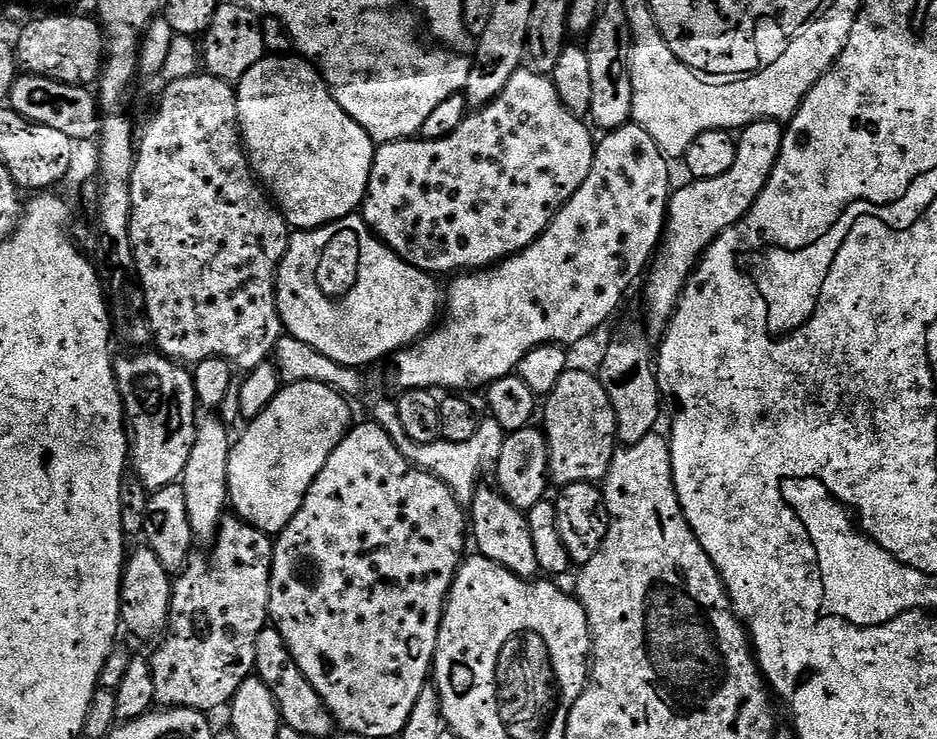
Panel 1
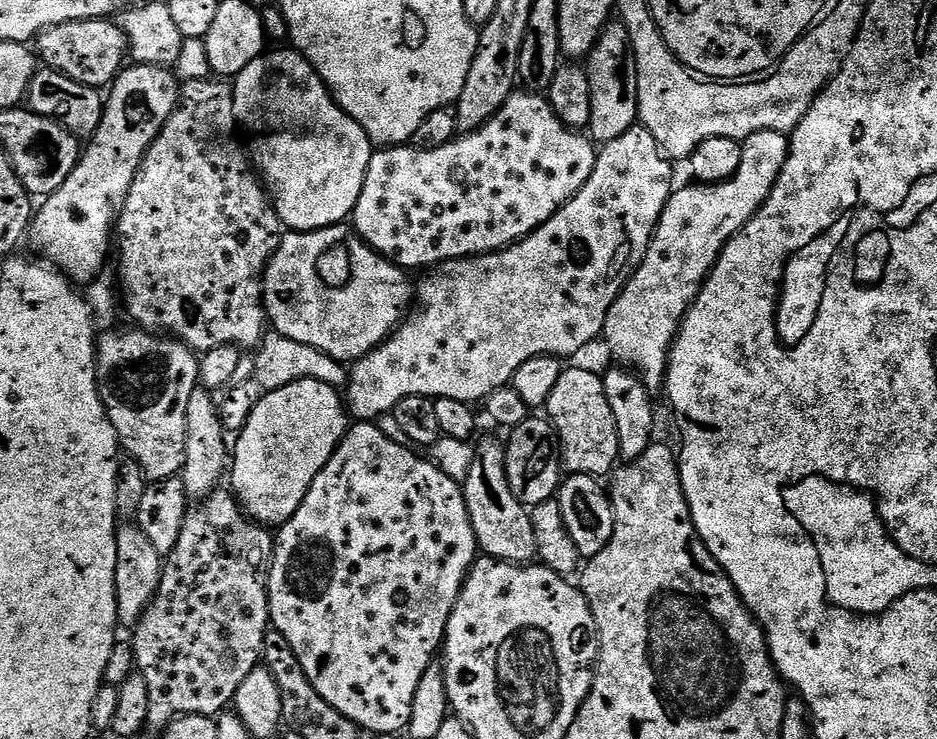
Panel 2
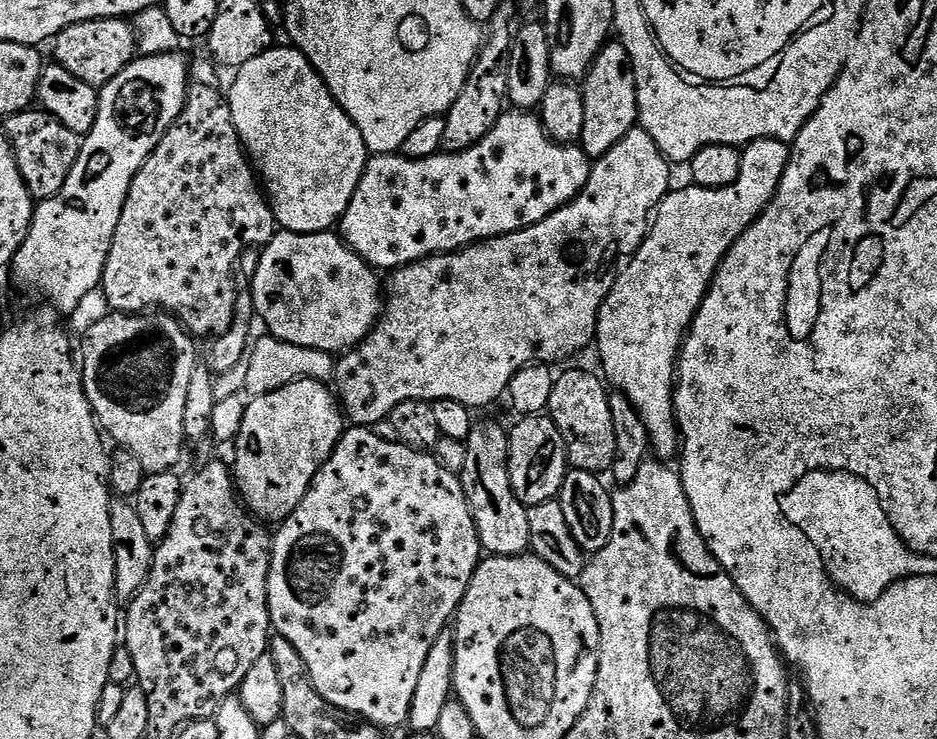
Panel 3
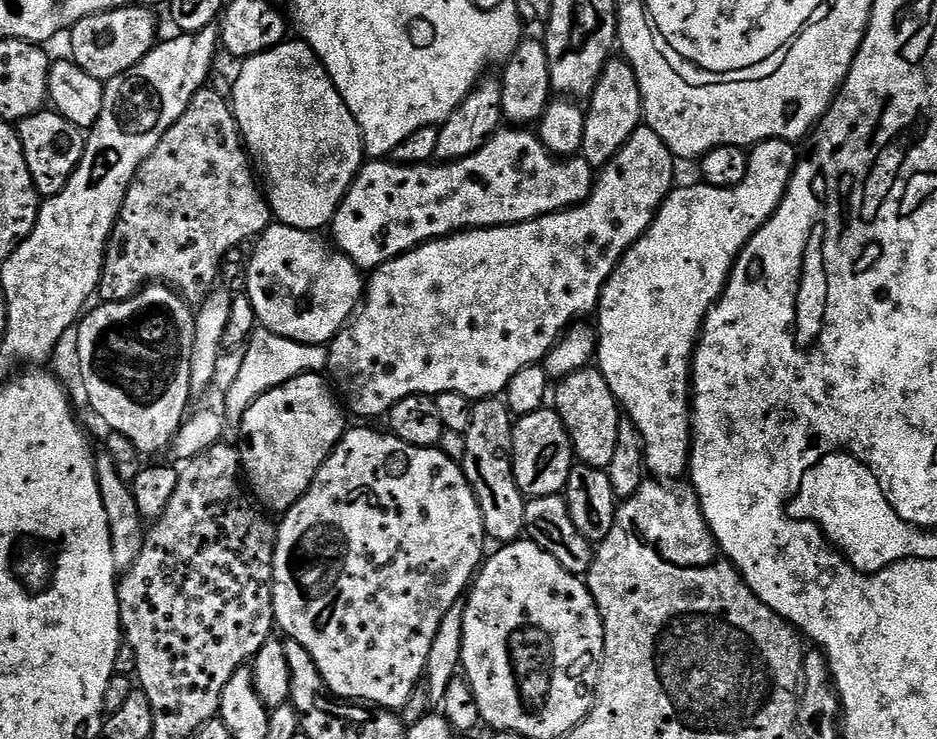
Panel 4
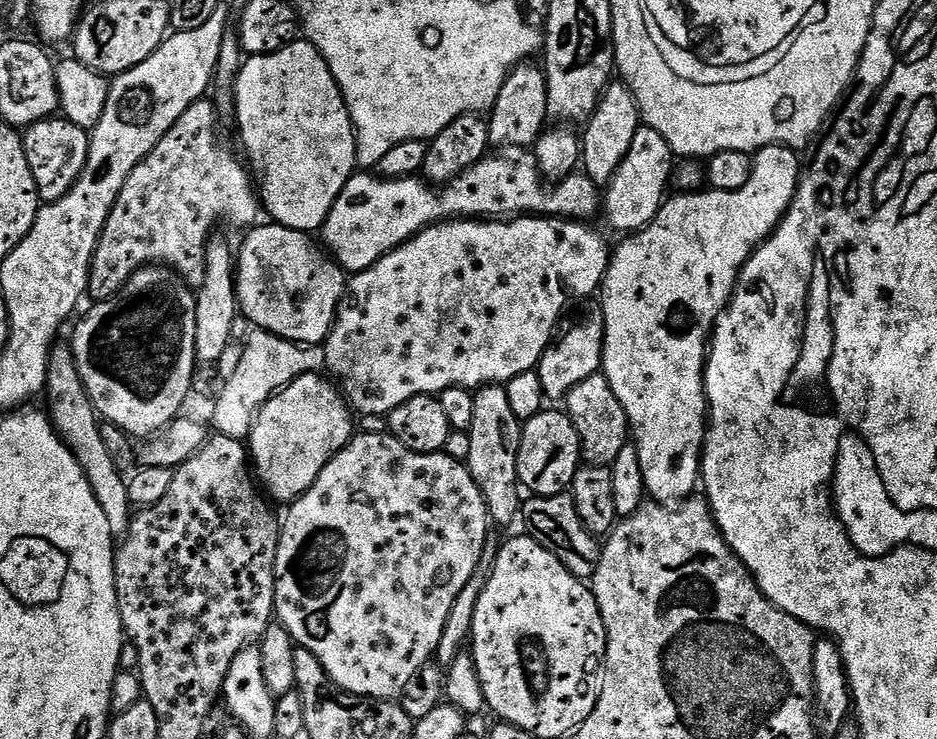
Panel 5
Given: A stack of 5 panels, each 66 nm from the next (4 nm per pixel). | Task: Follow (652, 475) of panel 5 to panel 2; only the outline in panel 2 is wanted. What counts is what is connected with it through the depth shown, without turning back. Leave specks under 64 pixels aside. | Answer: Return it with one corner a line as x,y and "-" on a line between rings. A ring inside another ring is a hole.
770,130
747,136
742,142
742,166
738,166
738,170
729,180
721,184
692,182
689,183
689,188
677,187
669,196
638,270
626,282
616,299
616,305
608,314
603,335
603,339
608,340
613,358
616,359
613,361
617,365
635,369
649,390
663,389
664,374
668,370
668,352
676,341
676,334
688,313
688,307
696,301
696,295
704,285
708,273
716,265
716,259
720,257
724,247
748,225
750,218
754,218
754,214
766,202
770,190
774,190
774,182
780,177
780,171
788,157
788,141
789,137
785,133

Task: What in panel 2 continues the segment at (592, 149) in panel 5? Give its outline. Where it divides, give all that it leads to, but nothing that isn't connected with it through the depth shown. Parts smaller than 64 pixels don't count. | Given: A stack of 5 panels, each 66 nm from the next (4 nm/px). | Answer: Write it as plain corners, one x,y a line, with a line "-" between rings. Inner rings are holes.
609,22
600,31
598,42
586,57
586,67
590,78
590,122
586,132
597,145
603,146
637,127
640,115
636,55
632,53
628,28
622,22

